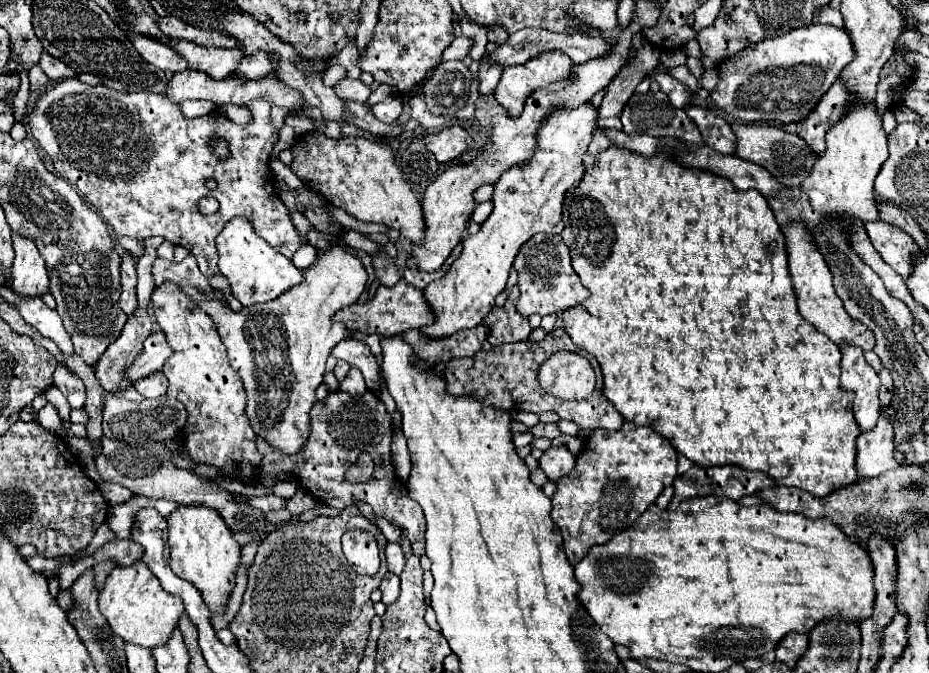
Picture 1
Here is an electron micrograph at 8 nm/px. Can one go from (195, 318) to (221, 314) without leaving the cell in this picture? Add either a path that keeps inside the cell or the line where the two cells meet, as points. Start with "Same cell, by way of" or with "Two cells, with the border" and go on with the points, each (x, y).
Two cells, with the border (185, 293), (190, 296), (195, 307), (202, 308), (204, 312), (207, 312), (207, 315), (211, 316), (223, 342)

